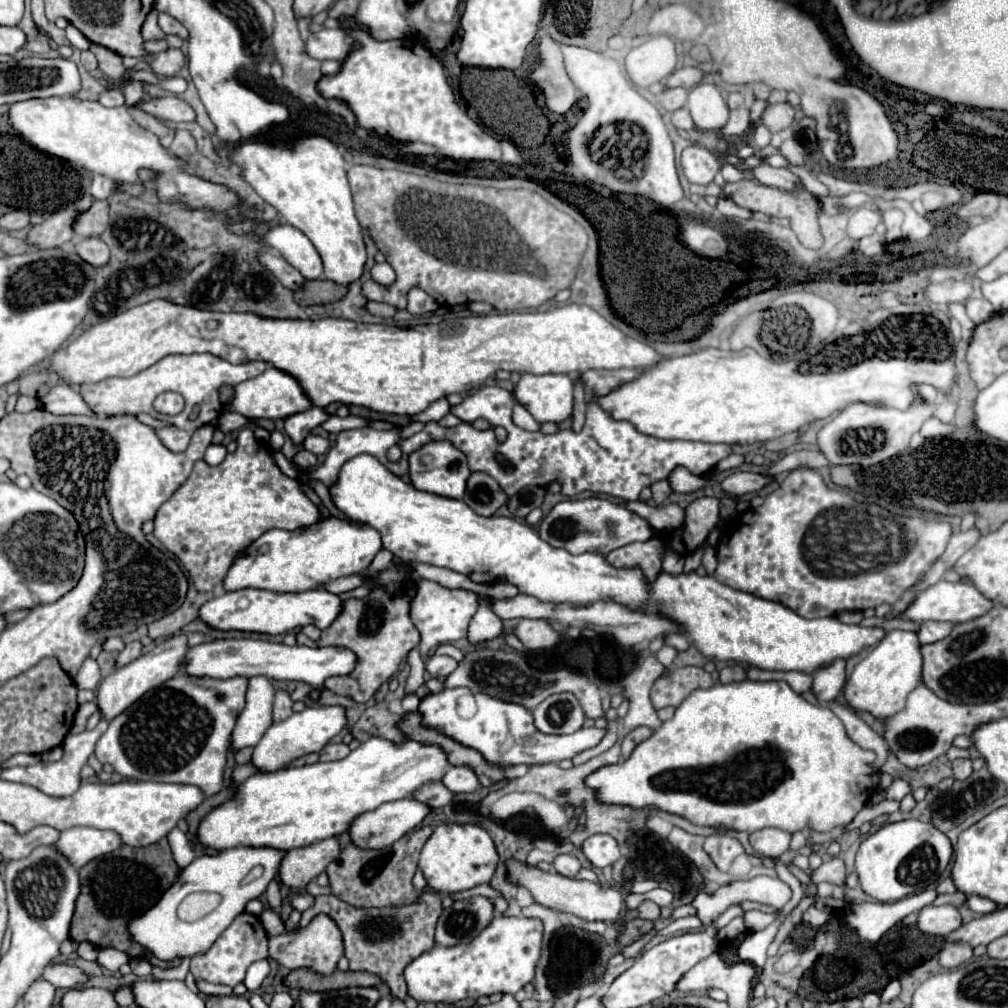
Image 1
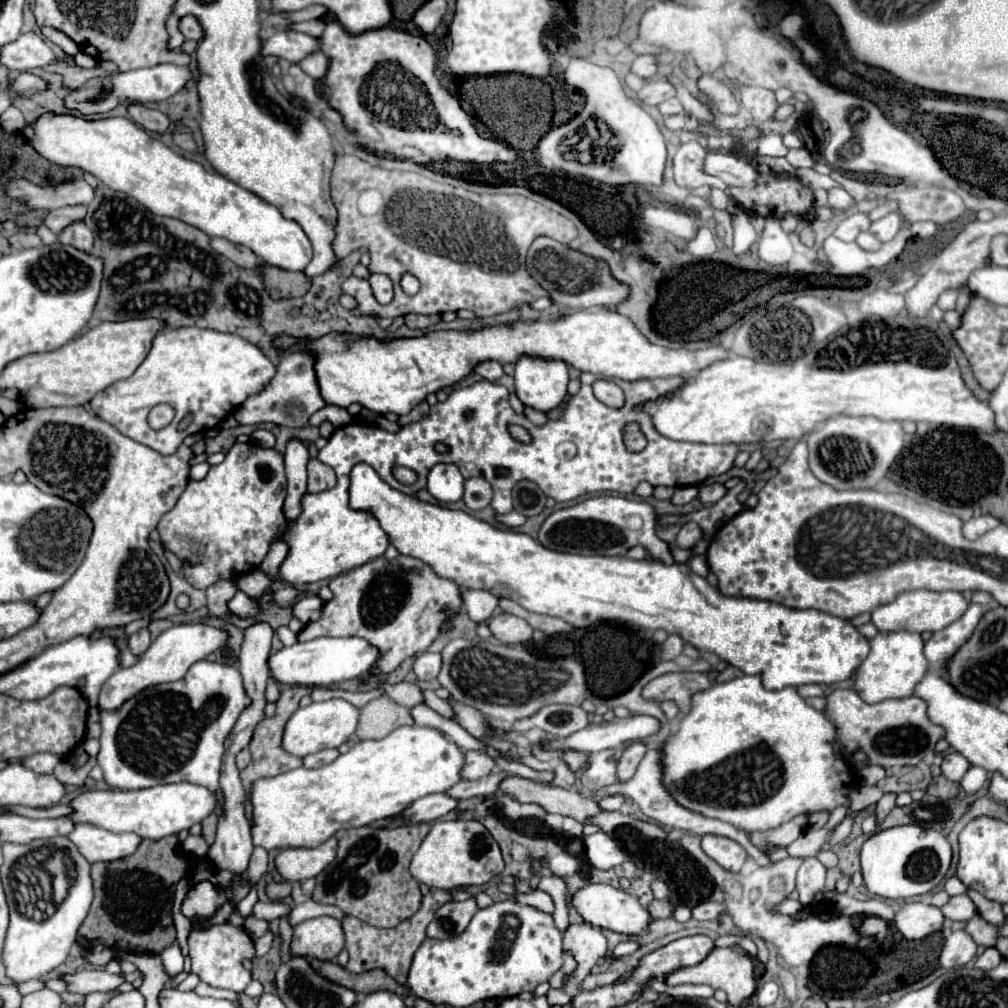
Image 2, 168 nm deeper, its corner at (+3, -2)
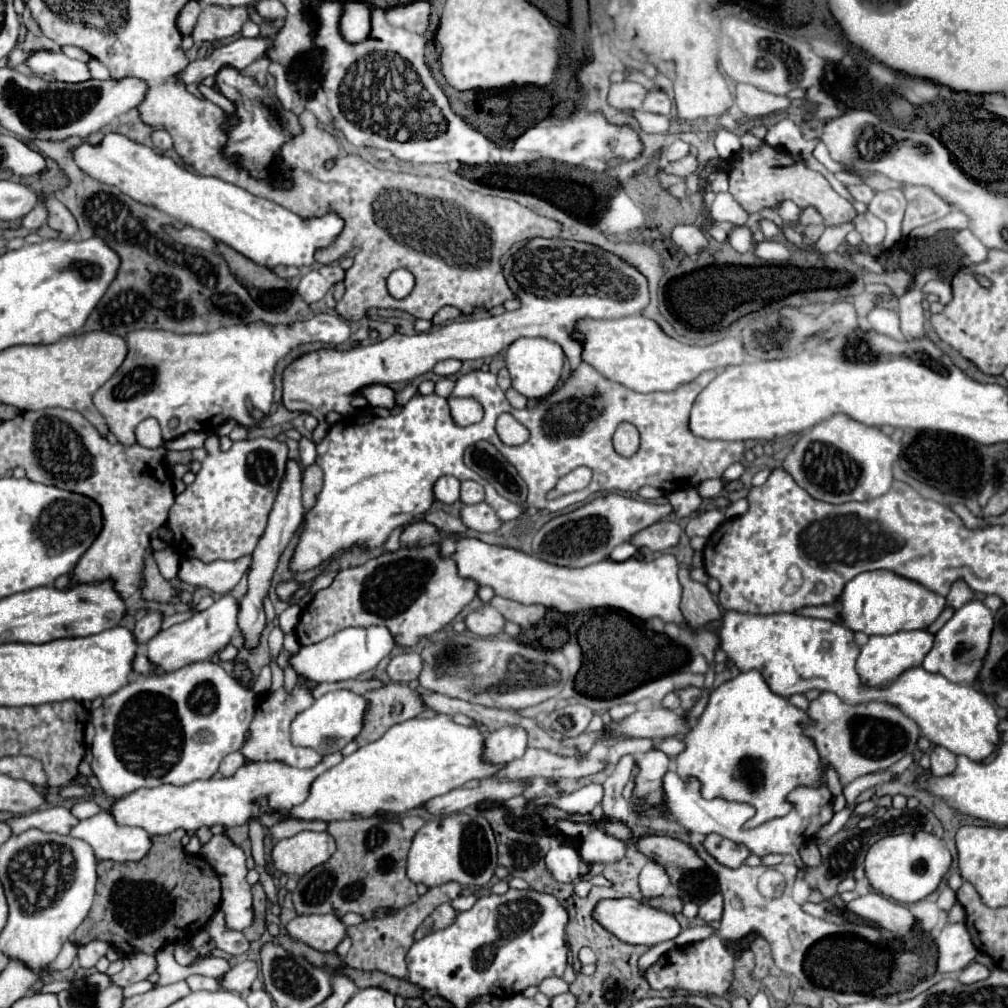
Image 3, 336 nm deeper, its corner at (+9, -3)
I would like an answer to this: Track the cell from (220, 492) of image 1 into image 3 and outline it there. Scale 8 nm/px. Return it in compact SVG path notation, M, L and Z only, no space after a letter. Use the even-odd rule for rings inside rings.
M211 435L205 443L207 457L203 459L203 467L197 473L195 481L187 485L187 489L175 497L175 505L169 511L169 529L173 531L173 545L183 557L193 557L203 563L213 563L217 559L239 559L249 555L257 541L261 539L267 517L275 503L281 481L285 479L285 465L289 461L289 449L285 443L277 439L257 437L235 441L229 451L219 451L219 437Z

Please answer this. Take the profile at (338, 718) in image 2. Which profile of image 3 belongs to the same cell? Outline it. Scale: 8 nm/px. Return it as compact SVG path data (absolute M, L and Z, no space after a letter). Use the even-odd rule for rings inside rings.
M331 691L319 697L309 709L305 709L291 723L291 739L297 747L311 747L315 751L341 751L349 741L353 741L363 729L363 717L367 711L367 699L353 691Z

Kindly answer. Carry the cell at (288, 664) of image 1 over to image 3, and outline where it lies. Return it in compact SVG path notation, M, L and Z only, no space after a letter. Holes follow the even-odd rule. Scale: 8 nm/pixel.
M375 625L375 627L349 627L343 629L321 643L301 647L297 655L291 657L291 665L297 671L297 675L313 679L317 683L323 681L345 681L345 679L357 679L359 675L371 671L377 667L377 663L391 653L395 647L395 639L389 633L387 627Z

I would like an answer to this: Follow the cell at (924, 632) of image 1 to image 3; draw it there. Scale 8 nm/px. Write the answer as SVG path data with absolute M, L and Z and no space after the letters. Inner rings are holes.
M977 599L969 601L967 605L963 605L961 609L953 613L953 617L943 625L941 631L937 631L933 651L929 651L929 655L925 657L923 667L927 671L945 675L953 683L973 685L983 669L983 661L987 657L993 627L995 627L993 611L985 607L983 601L977 601Z

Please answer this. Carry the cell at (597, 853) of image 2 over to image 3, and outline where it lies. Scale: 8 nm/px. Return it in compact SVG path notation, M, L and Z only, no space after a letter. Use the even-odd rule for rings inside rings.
M593 829L583 839L583 845L581 845L579 853L581 853L581 859L585 863L595 863L595 861L615 863L615 861L623 859L625 843L621 839L605 833L603 829Z

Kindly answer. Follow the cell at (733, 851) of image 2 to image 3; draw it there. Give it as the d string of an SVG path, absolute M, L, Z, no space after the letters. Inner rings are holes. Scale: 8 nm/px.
M707 835L705 839L705 849L721 863L727 867L739 867L747 857L749 857L749 849L745 845L733 843L721 835Z

